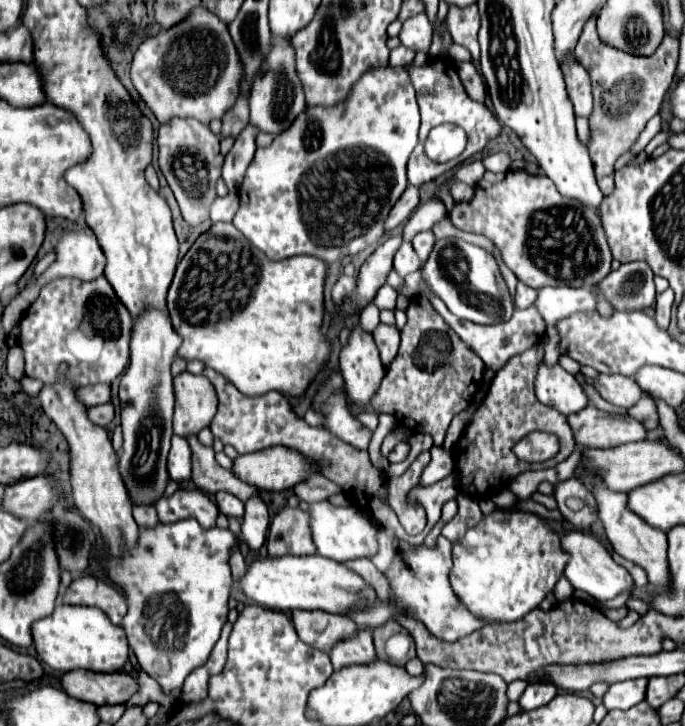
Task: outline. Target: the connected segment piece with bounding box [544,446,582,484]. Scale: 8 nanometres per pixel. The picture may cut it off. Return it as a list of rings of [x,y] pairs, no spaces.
[[[576,446],[576,450],[572,452],[572,456],[570,456],[568,460],[560,462],[560,464],[558,464],[556,468],[552,468],[552,470],[546,470],[544,480],[552,482],[552,484],[560,484],[560,480],[568,480],[568,478],[574,474],[574,470],[576,470],[576,466],[578,466],[578,462],[580,462],[580,452],[582,452],[582,446]]]

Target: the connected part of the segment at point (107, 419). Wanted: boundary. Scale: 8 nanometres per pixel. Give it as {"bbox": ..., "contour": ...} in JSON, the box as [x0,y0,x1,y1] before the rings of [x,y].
{"bbox":[88,402,114,426],"contour":[[[106,402],[106,404],[100,404],[100,406],[92,406],[88,410],[88,416],[90,416],[90,420],[94,424],[108,426],[114,420],[114,406],[112,406],[112,402]]]}

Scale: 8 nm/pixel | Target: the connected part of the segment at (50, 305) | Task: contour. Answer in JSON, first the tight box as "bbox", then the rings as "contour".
{"bbox":[20,276,132,386],"contour":[[[104,276],[82,282],[76,278],[58,278],[46,284],[38,296],[38,300],[26,310],[22,316],[22,332],[20,332],[20,346],[26,358],[26,376],[40,378],[44,384],[50,384],[58,376],[58,366],[66,366],[68,378],[76,386],[88,386],[106,382],[110,384],[116,376],[124,372],[130,360],[130,330],[132,330],[132,316],[108,284]]]}

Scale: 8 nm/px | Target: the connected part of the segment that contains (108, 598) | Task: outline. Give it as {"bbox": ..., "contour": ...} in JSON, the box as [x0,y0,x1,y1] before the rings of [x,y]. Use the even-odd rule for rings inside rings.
{"bbox":[62,576,126,626],"contour":[[[94,576],[76,578],[68,586],[62,602],[64,604],[78,604],[78,606],[96,606],[116,626],[122,622],[122,618],[126,614],[126,602],[124,602],[122,592],[116,586],[112,586],[110,582],[98,580]]]}

